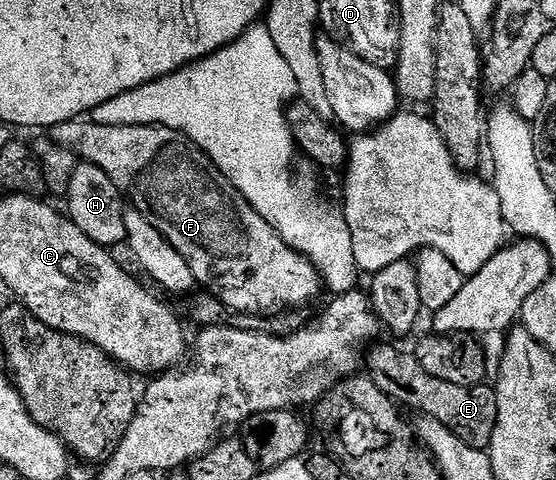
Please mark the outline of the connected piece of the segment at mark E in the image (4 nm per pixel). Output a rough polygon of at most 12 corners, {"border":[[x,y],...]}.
{"border":[[374,344],[367,375],[406,410],[488,450],[495,388],[458,387]]}

